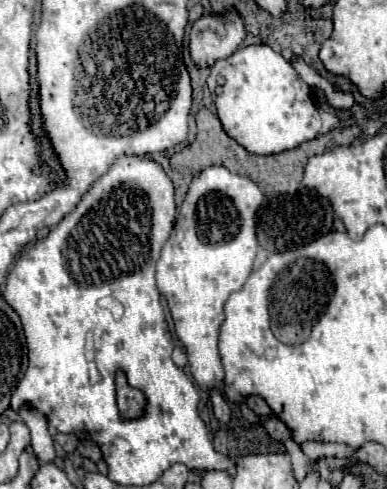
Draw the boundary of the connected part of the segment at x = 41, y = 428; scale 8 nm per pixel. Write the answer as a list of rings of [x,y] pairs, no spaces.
[[[21,406],[17,410],[17,414],[27,424],[27,428],[31,430],[31,446],[33,446],[35,456],[43,464],[53,462],[55,448],[53,448],[53,436],[47,428],[47,418],[43,418],[43,414],[39,414],[39,410],[35,410],[33,406]]]

